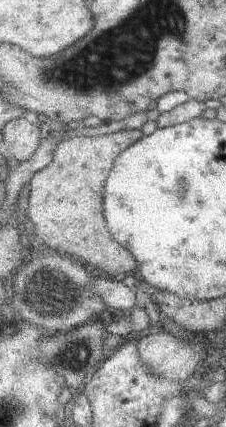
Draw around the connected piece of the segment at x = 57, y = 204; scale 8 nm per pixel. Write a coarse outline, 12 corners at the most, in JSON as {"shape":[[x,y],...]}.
{"shape":[[141,130],[57,144],[29,181],[30,227],[107,275],[138,267],[105,219]]}

